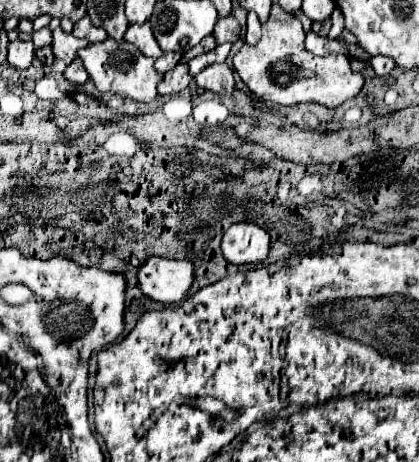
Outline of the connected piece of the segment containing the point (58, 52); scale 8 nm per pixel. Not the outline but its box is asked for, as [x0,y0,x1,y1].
[53,28,89,64]

